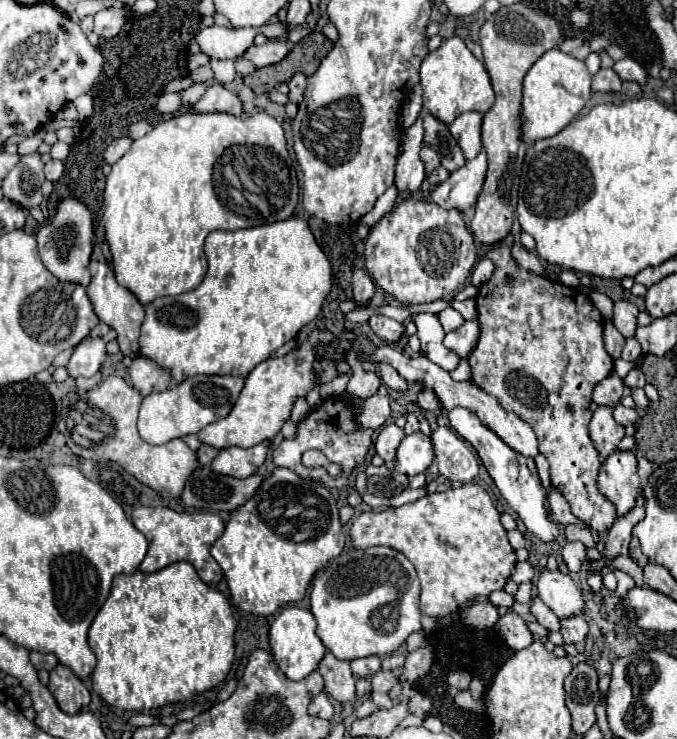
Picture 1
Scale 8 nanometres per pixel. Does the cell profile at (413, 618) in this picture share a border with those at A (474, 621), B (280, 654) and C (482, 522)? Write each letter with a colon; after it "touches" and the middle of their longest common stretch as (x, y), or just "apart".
A: apart
B: touches (315, 629)
C: touches (406, 558)

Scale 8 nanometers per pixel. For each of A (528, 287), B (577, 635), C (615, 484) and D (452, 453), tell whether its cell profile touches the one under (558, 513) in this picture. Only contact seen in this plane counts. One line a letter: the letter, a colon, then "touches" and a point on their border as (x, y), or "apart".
A: touches (569, 505)
B: apart
C: apart
D: apart

